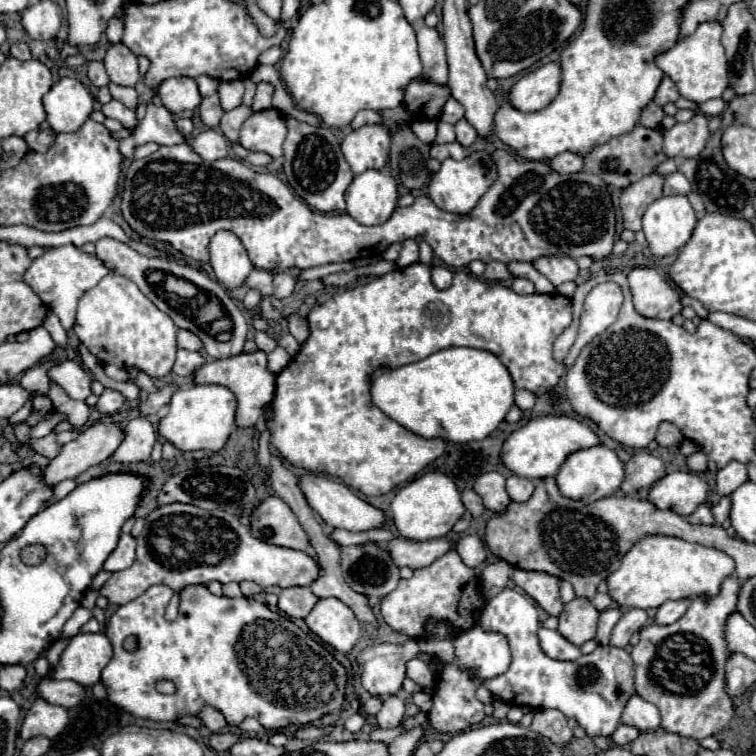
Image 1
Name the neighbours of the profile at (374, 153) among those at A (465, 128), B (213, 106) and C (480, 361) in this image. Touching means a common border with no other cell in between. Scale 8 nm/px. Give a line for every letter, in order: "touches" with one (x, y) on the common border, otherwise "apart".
A: apart
B: apart
C: apart

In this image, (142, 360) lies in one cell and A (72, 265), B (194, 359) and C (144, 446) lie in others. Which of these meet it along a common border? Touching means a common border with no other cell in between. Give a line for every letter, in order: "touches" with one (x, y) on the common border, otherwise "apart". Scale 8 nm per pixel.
A: touches (82, 295)
B: touches (173, 361)
C: apart

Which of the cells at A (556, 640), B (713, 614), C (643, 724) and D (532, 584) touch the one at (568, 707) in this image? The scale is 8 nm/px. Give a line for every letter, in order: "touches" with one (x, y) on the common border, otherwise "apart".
A: touches (548, 654)
B: touches (633, 671)
C: touches (624, 705)
D: touches (527, 595)

